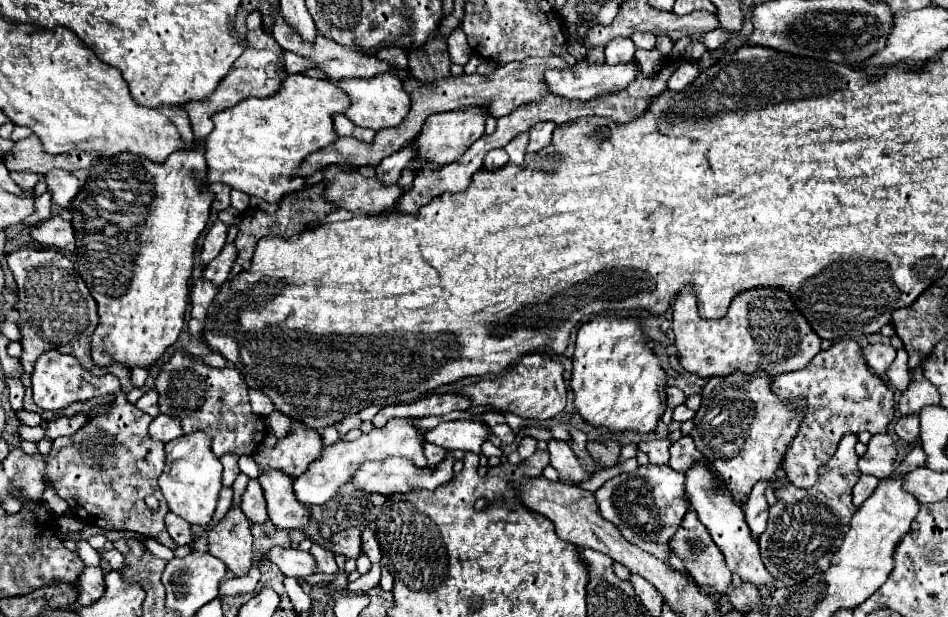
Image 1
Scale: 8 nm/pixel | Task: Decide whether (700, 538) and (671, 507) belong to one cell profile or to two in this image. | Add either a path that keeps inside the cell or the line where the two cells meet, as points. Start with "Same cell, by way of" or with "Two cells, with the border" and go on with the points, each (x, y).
Two cells, with the border (670, 551), (669, 540), (673, 537), (673, 534), (677, 533), (688, 510)

